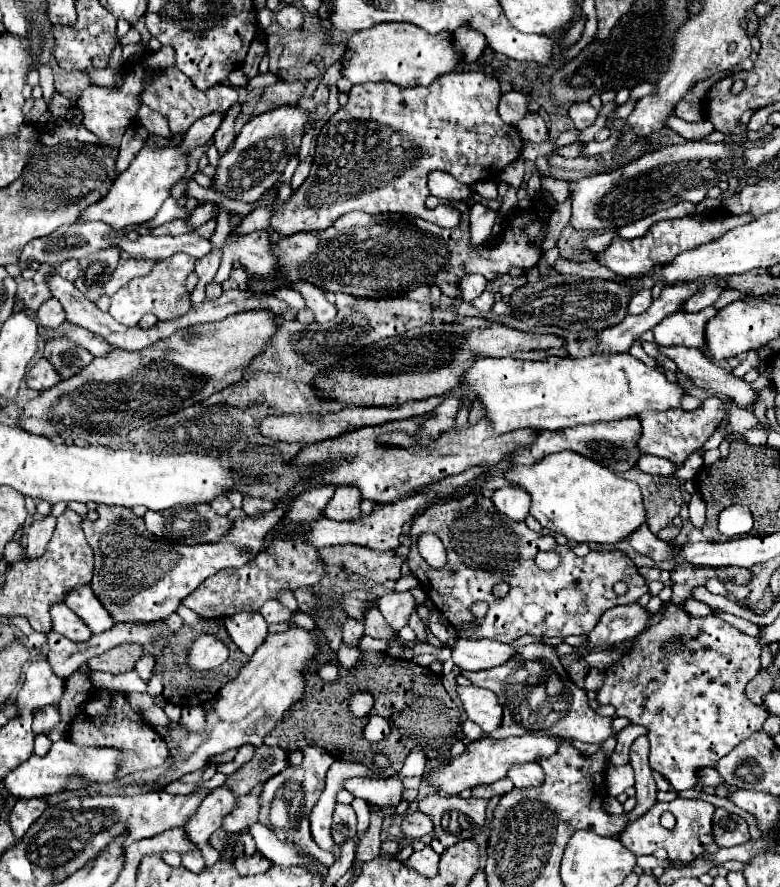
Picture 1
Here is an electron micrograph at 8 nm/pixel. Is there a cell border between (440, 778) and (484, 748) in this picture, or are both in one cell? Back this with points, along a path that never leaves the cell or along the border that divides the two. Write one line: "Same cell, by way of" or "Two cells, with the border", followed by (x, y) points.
Same cell, by way of (444, 779), (467, 778)

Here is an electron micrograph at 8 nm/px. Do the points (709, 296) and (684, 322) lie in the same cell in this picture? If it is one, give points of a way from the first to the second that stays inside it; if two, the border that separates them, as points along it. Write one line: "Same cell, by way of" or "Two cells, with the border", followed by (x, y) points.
Two cells, with the border (684, 310), (688, 311), (689, 313), (698, 313), (699, 311), (702, 311), (703, 309), (706, 309), (707, 307), (713, 305)

